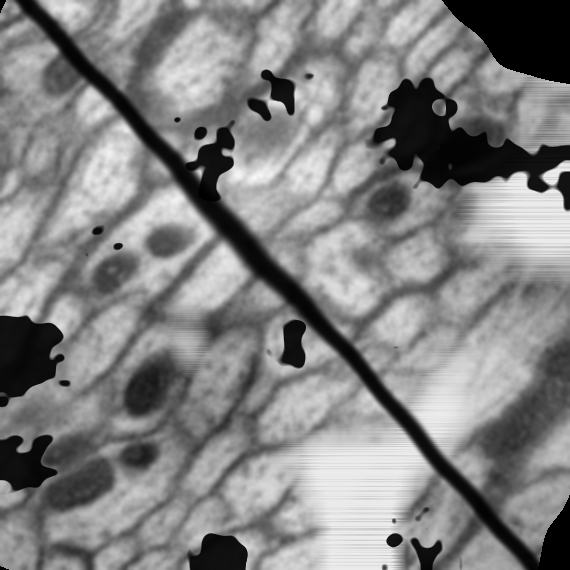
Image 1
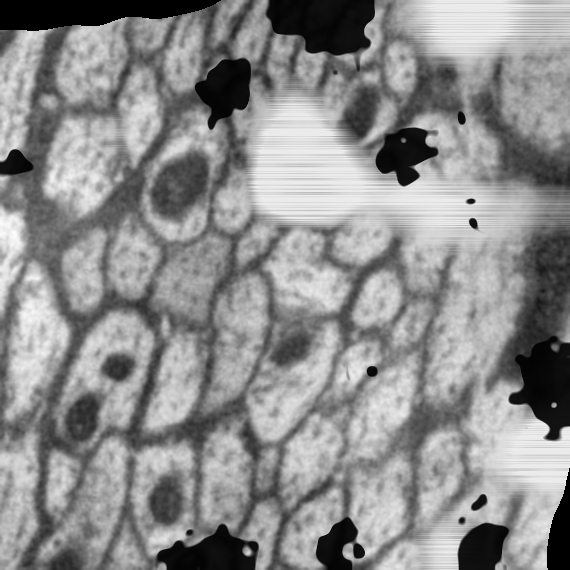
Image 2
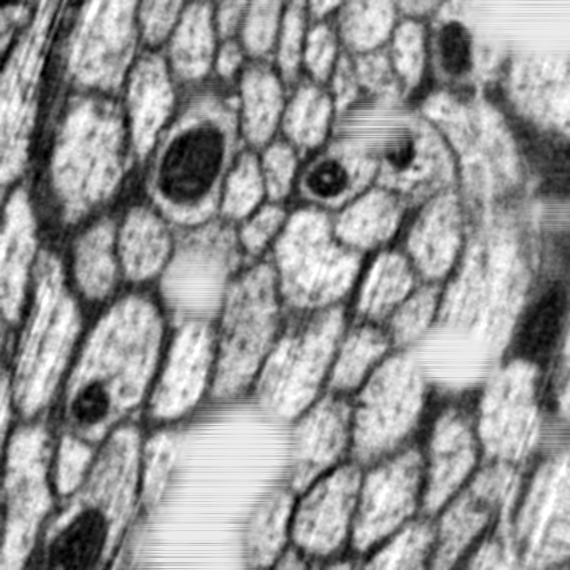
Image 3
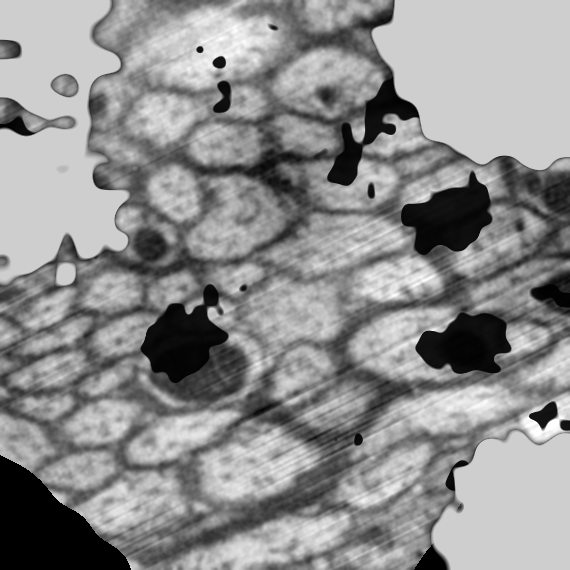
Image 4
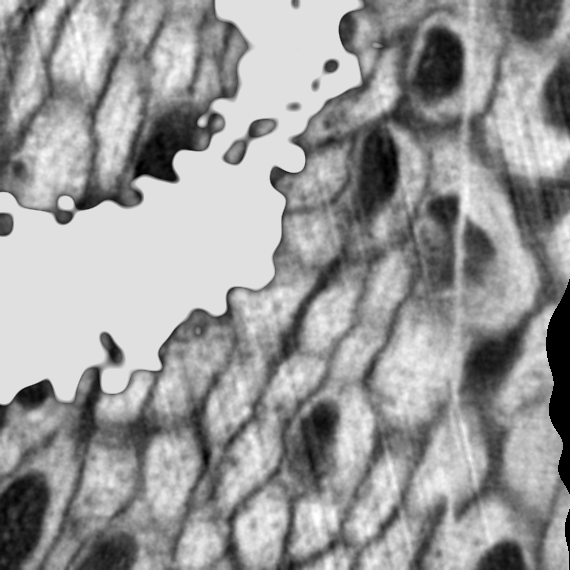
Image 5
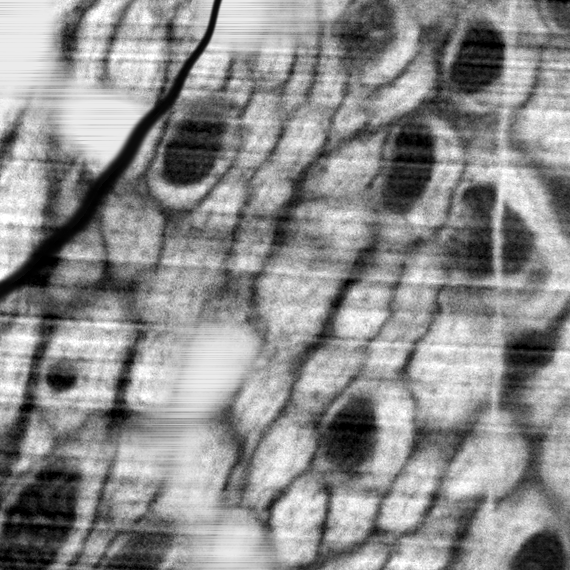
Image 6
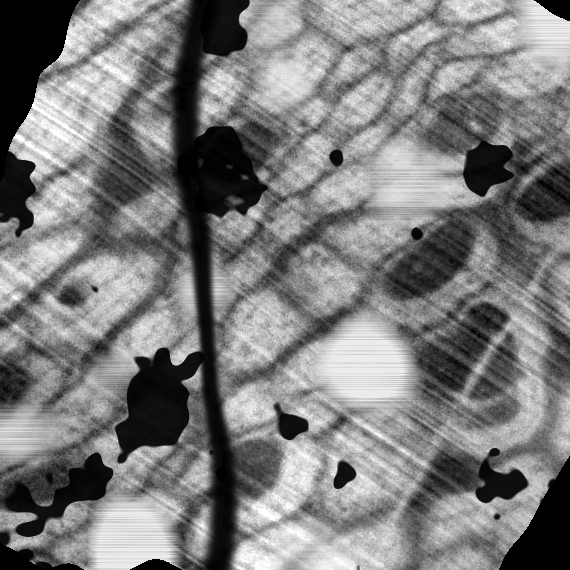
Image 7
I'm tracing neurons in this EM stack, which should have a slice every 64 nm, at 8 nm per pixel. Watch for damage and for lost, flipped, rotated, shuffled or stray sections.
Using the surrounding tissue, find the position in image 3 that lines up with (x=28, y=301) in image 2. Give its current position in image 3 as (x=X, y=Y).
(x=41, y=277)

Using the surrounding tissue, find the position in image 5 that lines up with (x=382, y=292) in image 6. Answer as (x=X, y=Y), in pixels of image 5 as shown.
(x=343, y=306)

